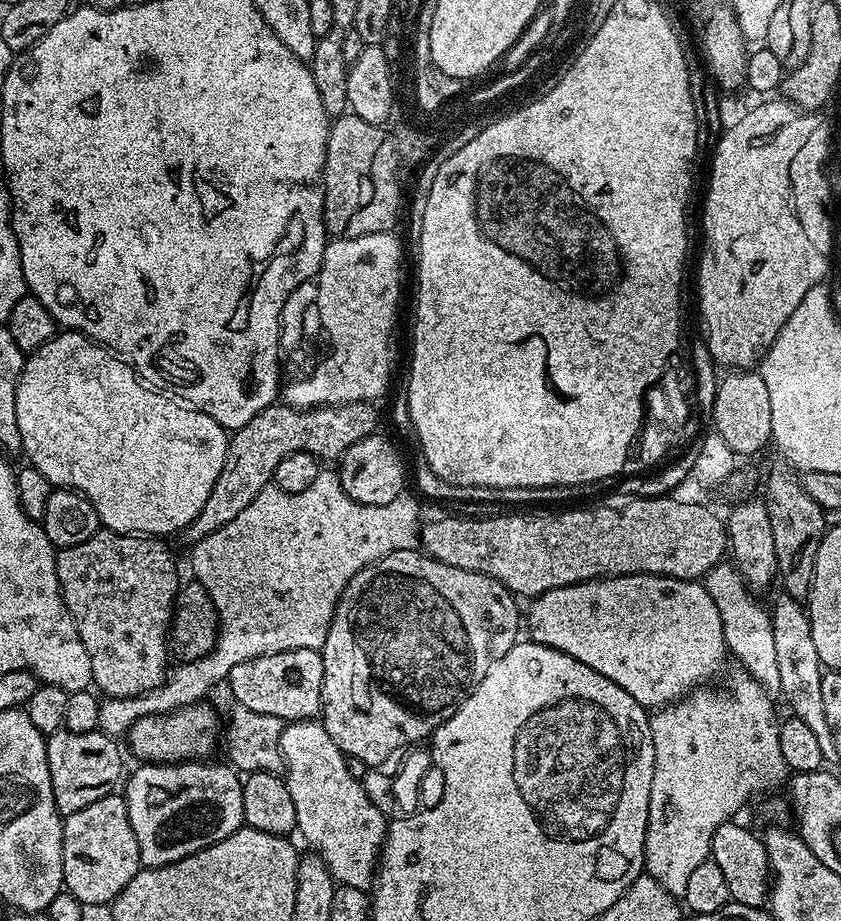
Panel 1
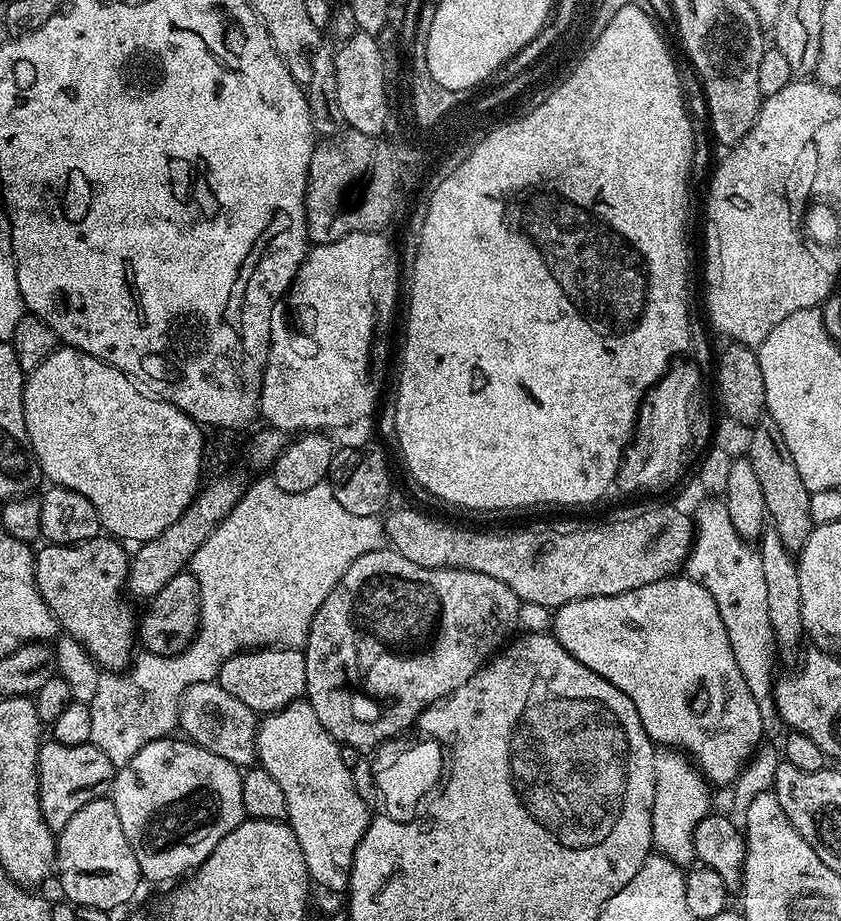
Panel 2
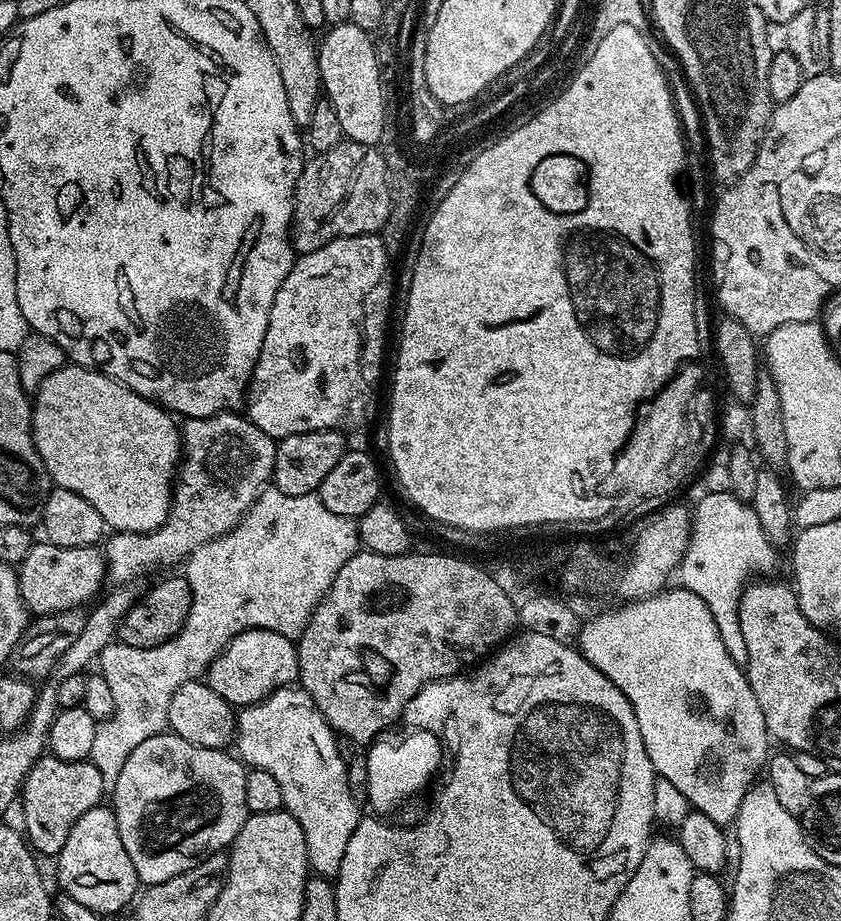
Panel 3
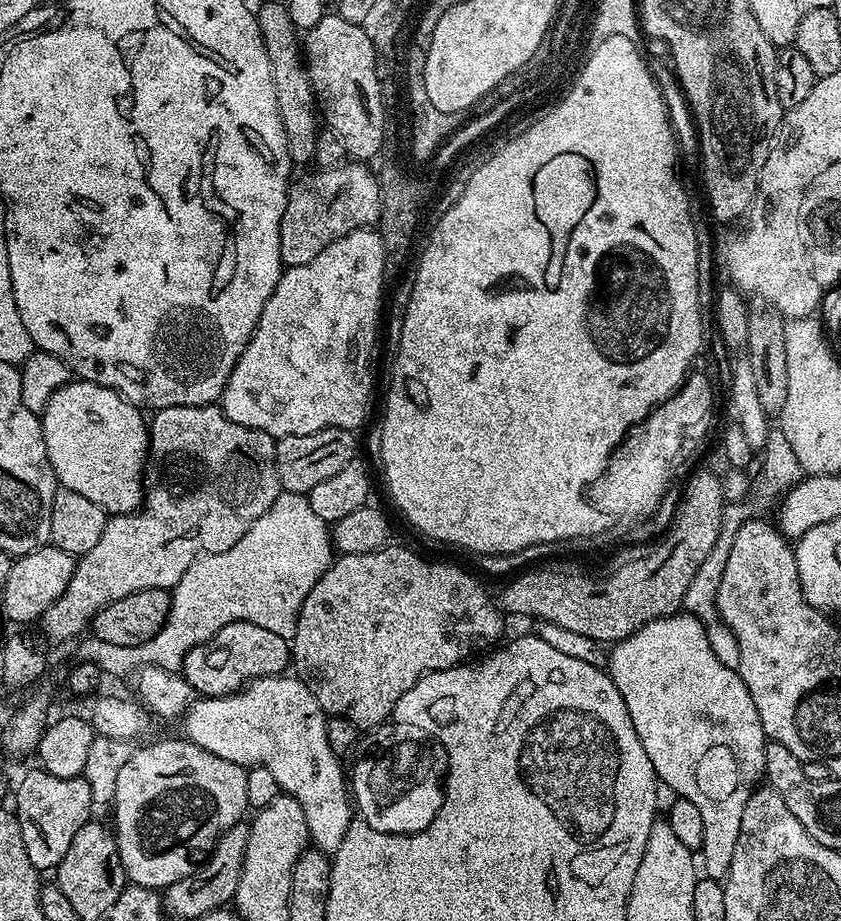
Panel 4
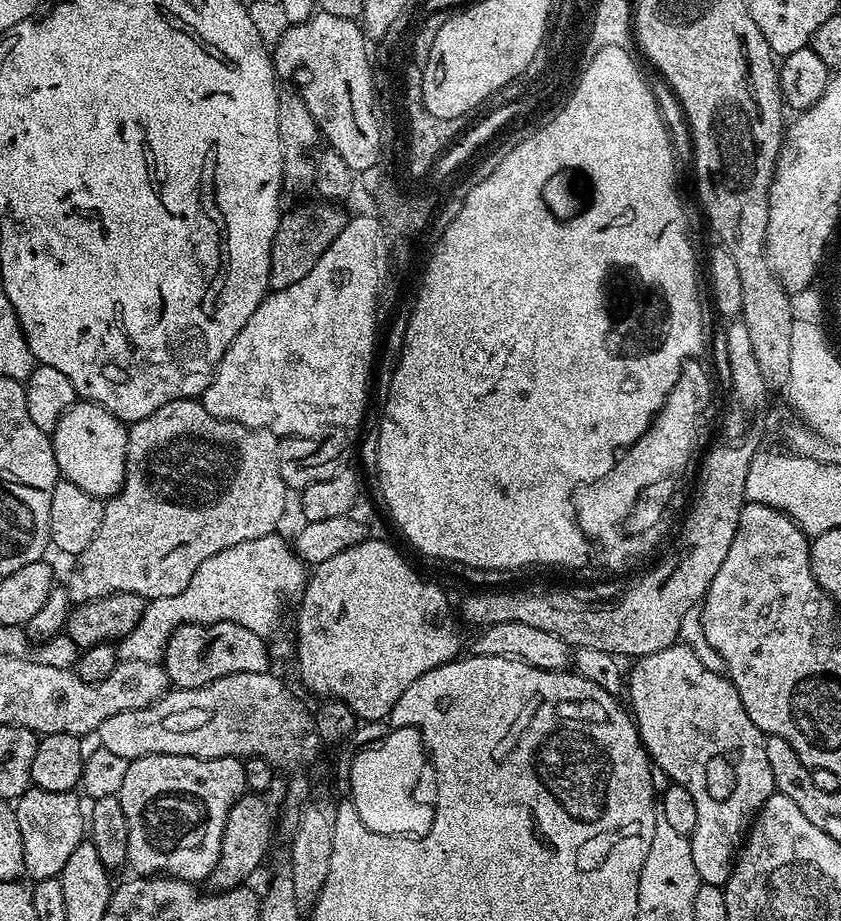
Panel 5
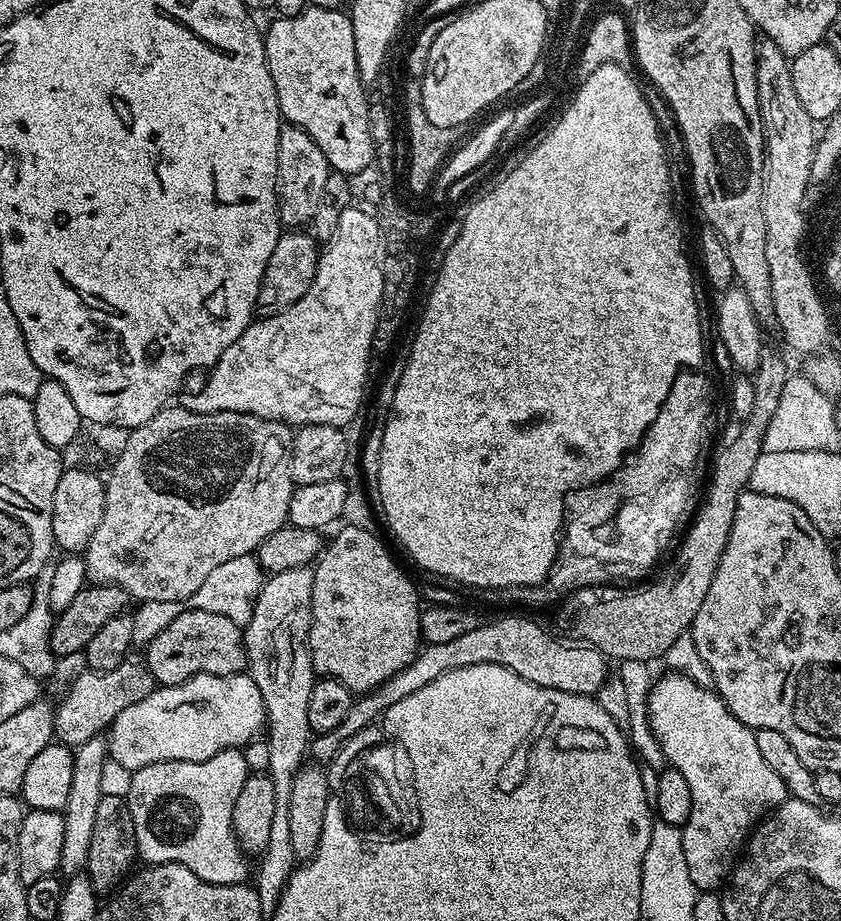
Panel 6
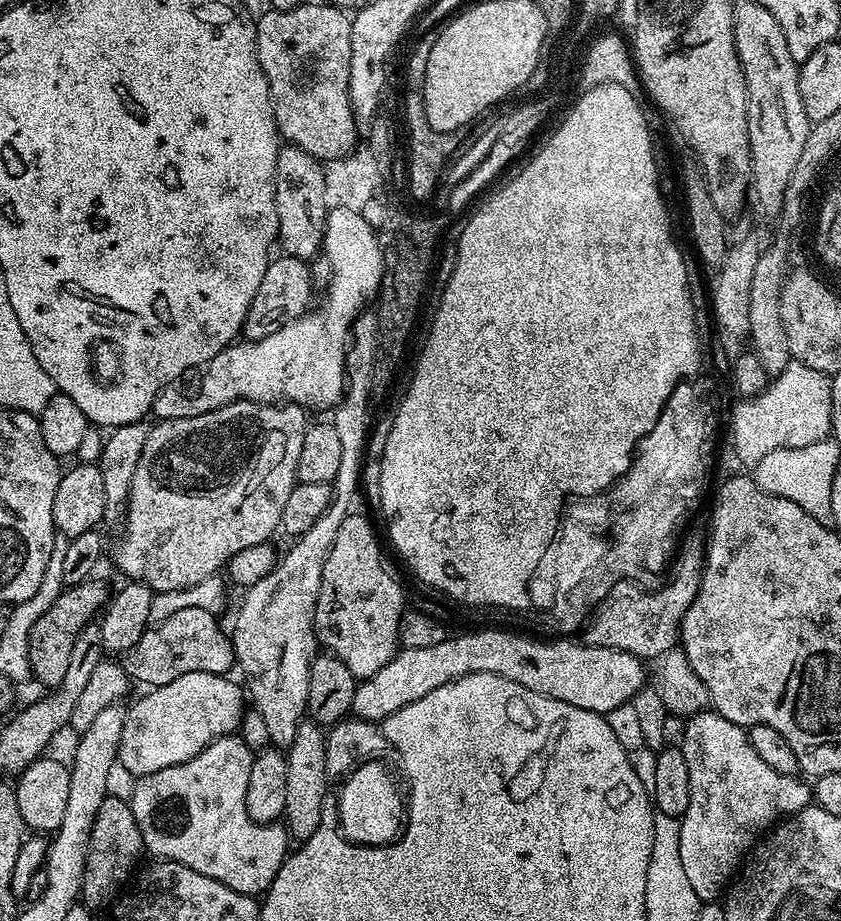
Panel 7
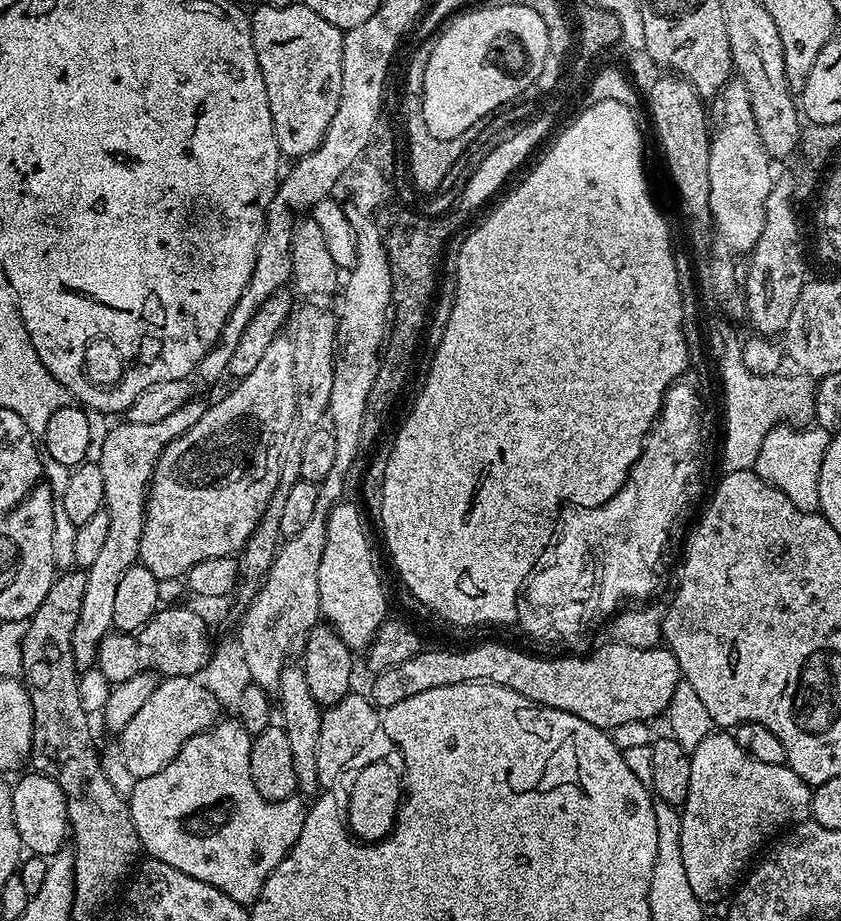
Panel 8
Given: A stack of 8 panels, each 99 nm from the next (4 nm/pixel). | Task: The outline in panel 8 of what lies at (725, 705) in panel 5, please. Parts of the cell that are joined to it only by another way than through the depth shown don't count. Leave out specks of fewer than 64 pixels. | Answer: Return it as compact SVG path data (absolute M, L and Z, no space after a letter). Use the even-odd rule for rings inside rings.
M713 730L706 738L702 738L702 742L698 742L690 755L690 790L680 812L682 866L686 866L690 890L694 890L701 902L709 902L708 900L720 900L724 895L727 897L737 887L738 881L753 863L752 855L765 847L764 839L767 836L775 837L781 830L809 819L812 810L812 788L801 776L794 774L794 770L789 768L787 763L758 762L758 758L738 746L735 735L728 730Z

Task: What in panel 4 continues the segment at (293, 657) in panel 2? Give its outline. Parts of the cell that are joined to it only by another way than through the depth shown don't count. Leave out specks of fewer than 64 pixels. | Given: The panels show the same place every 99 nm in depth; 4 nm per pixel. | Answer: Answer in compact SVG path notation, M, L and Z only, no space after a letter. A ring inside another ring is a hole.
M235 620L222 626L214 638L194 646L194 650L186 654L182 675L193 693L201 697L229 696L231 692L238 692L244 685L261 680L263 676L281 675L289 664L289 641L262 626L254 626L254 622Z

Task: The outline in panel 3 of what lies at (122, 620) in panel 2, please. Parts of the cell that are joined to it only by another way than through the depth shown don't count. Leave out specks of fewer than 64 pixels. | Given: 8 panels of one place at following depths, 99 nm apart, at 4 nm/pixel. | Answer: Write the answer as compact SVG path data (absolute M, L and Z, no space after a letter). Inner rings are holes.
M36 542L19 564L18 575L24 607L36 616L51 616L53 612L91 605L101 595L100 587L106 584L106 561L103 551L96 546L67 548Z

